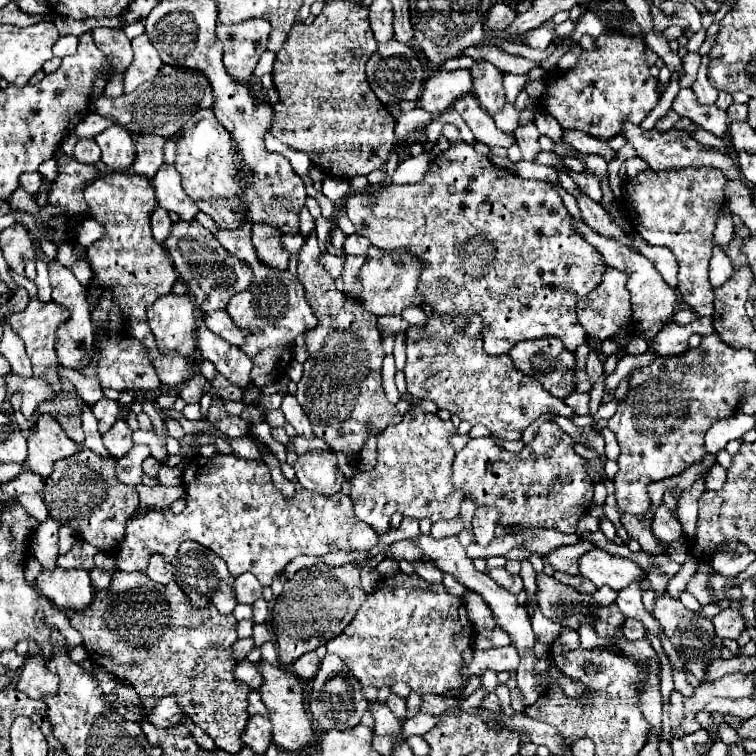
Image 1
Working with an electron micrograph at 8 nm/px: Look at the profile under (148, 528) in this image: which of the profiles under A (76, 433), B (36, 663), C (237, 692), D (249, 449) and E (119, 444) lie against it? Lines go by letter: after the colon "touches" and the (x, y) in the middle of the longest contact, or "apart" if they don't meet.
A: apart
B: apart
C: touches (131, 571)
D: touches (245, 459)
E: apart

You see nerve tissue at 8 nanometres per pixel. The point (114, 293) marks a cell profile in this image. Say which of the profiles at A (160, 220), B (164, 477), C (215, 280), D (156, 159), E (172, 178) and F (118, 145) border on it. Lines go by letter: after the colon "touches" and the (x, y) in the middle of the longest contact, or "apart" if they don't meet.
A: touches (151, 231)
B: apart
C: touches (172, 261)
D: touches (141, 176)
E: touches (154, 191)
F: touches (118, 171)

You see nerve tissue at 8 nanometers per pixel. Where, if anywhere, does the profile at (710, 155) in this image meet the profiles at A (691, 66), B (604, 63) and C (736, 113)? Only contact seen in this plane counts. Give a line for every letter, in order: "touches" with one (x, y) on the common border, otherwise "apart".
A: apart
B: touches (629, 122)
C: apart

